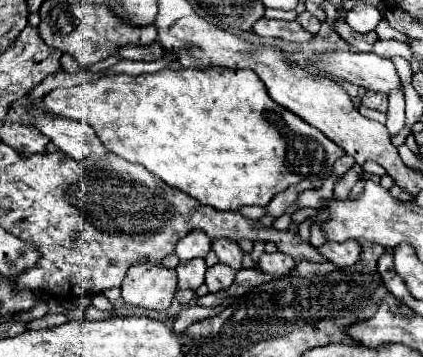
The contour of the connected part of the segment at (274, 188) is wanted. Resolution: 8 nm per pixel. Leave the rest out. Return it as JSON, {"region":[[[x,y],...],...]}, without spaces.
{"region":[[[212,67],[212,69],[180,69],[180,71],[172,71],[172,69],[162,69],[158,73],[144,73],[138,77],[132,75],[106,75],[100,77],[98,81],[92,83],[84,83],[72,89],[54,89],[44,97],[44,109],[52,115],[60,115],[60,117],[70,117],[70,119],[78,119],[78,121],[88,121],[96,135],[100,137],[100,141],[104,143],[104,147],[110,153],[116,153],[118,157],[130,161],[130,163],[140,163],[144,165],[148,171],[152,171],[154,175],[158,175],[160,179],[164,179],[164,183],[192,195],[194,199],[198,199],[202,205],[214,207],[218,211],[238,211],[240,207],[246,205],[268,205],[270,199],[282,191],[282,187],[286,187],[284,183],[284,175],[300,175],[302,179],[310,179],[310,181],[322,181],[324,177],[332,175],[334,169],[334,161],[340,159],[344,155],[344,151],[332,143],[324,133],[320,133],[316,127],[312,127],[310,123],[306,123],[304,119],[300,119],[298,115],[294,115],[292,111],[288,111],[286,107],[278,105],[276,101],[270,99],[264,83],[260,83],[260,77],[256,77],[252,71],[244,69],[244,71],[228,71],[222,67]]]}

